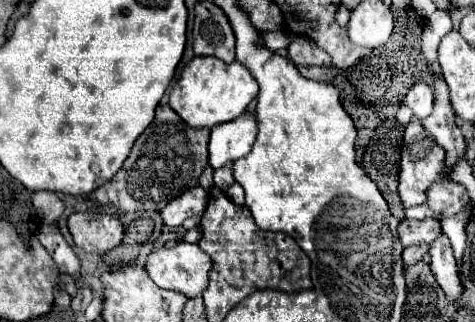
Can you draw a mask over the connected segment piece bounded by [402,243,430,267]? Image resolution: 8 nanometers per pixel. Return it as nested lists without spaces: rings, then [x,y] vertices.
[[[424,243],[424,245],[414,245],[414,247],[408,247],[408,249],[404,249],[404,253],[402,253],[402,257],[404,257],[404,265],[408,267],[410,263],[416,263],[416,261],[420,261],[420,259],[424,259],[424,255],[428,253],[428,245]]]

